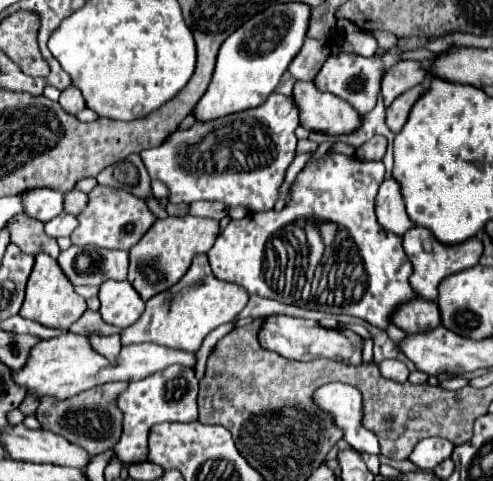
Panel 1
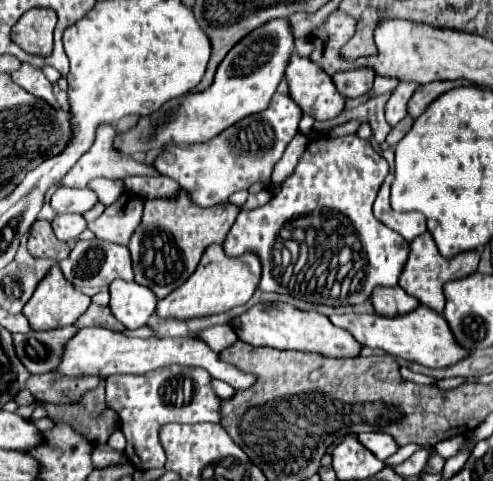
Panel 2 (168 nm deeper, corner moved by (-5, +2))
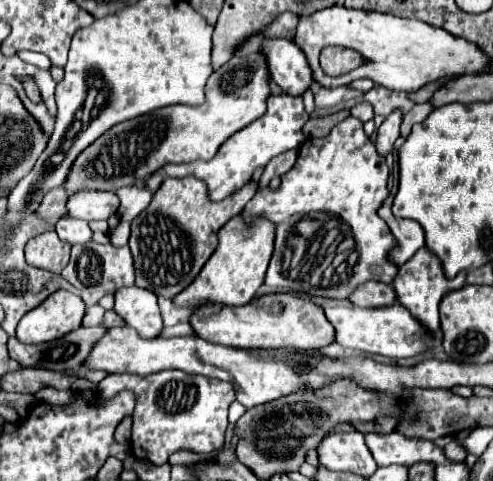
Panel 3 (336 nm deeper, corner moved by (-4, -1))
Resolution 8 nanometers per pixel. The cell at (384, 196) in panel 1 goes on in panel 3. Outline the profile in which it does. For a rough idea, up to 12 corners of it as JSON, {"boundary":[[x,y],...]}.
{"boundary":[[391,198],[379,208],[397,240],[389,254],[395,266],[405,264],[425,246],[425,232],[413,220],[391,214]]}

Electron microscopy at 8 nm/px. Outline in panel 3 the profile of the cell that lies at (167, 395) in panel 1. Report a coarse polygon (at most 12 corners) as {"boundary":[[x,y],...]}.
{"boundary":[[181,370],[109,374],[137,396],[133,456],[223,446],[233,384]]}

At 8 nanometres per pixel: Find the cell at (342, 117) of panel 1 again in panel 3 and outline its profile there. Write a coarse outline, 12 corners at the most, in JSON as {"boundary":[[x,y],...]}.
{"boundary":[[265,38],[259,50],[269,78],[301,96],[313,74],[287,38]]}

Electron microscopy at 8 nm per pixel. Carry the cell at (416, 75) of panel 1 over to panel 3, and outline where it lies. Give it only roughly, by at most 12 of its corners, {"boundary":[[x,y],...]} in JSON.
{"boundary":[[401,112],[389,114],[379,126],[375,146],[381,156],[399,138]]}

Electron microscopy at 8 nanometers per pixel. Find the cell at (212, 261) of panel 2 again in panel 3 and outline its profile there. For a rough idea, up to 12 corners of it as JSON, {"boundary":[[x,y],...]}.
{"boundary":[[237,214],[177,306],[243,306],[265,280],[275,228]]}

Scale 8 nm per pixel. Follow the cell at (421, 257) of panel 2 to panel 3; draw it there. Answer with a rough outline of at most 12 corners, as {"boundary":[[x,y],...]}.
{"boundary":[[427,248],[399,266],[395,298],[431,334],[439,302],[465,286],[465,272],[443,276]]}

